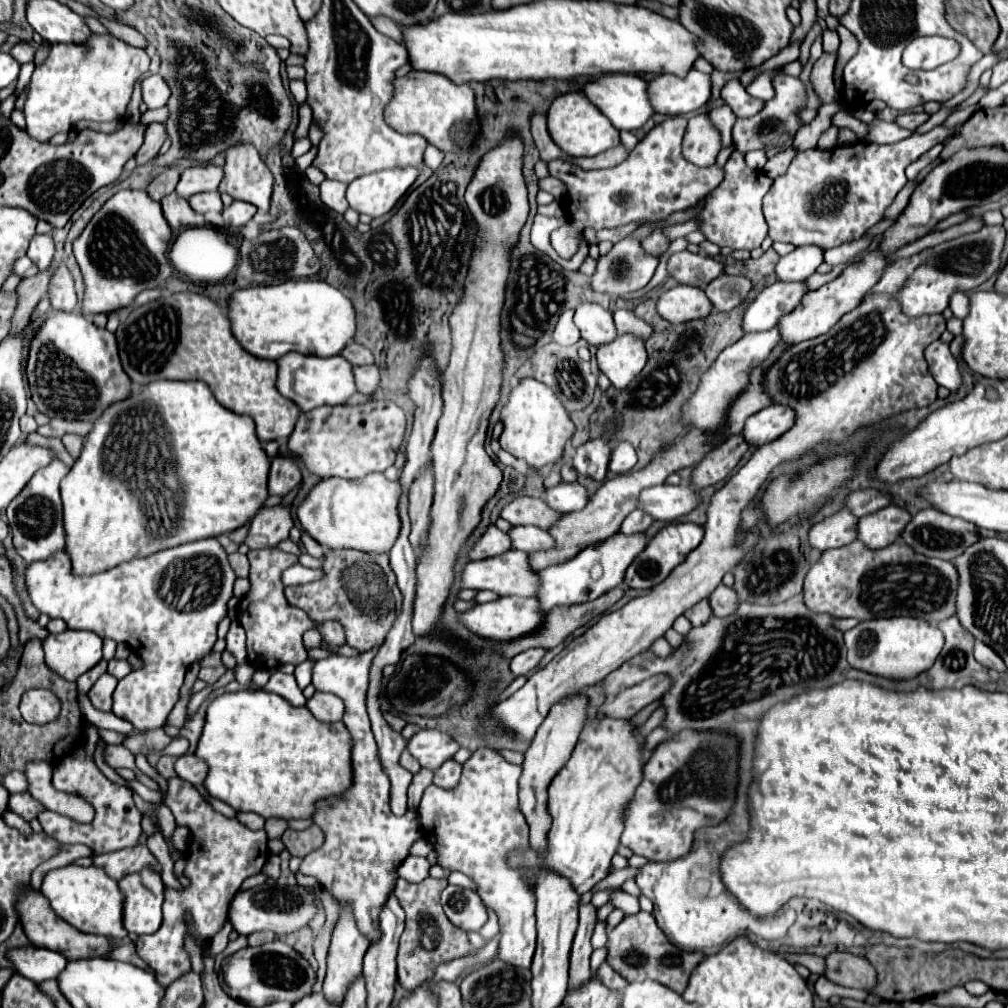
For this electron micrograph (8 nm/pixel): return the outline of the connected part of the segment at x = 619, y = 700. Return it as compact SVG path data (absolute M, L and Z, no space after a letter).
M653 676L651 680L643 680L623 692L619 692L615 698L609 698L599 710L597 716L611 716L611 718L633 718L641 708L647 704L661 700L663 692L671 688L671 680L667 676Z

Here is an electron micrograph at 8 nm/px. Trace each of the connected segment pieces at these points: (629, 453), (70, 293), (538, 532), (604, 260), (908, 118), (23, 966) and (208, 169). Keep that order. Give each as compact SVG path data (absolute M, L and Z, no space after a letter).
M617 442L615 448L613 448L613 454L611 454L609 472L613 472L613 474L625 474L635 464L637 464L635 448L631 444L627 444L627 442Z
M59 262L55 266L55 272L53 272L53 278L51 278L51 284L49 284L49 296L51 296L51 306L55 310L71 312L77 306L73 276L69 274L69 270L63 262Z
M515 526L509 532L509 536L513 540L513 548L523 552L539 552L555 546L555 540L551 540L551 534L537 526Z
M625 238L617 242L607 256L599 258L597 272L591 276L591 286L595 292L613 296L629 294L649 284L657 264L659 260L647 254L641 242Z
M907 112L907 114L901 114L901 116L897 116L897 124L899 126L903 126L903 128L909 128L909 130L917 130L921 124L925 124L927 122L927 118L929 118L929 114L927 112L919 112L919 114L915 114L915 112Z
M31 944L13 948L5 956L15 972L33 980L35 984L41 984L49 978L57 978L67 966L65 956L61 956L59 952L47 948L33 948Z
M195 166L195 168L187 168L181 174L181 180L177 184L177 194L179 196L193 196L199 192L209 192L209 190L217 190L217 186L223 180L223 168L219 166Z

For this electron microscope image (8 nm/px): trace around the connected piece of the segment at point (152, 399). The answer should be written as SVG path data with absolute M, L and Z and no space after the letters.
M159 380L145 388L141 394L131 394L127 400L111 404L103 416L93 424L91 434L85 438L83 452L79 460L73 464L69 474L61 482L61 498L63 498L63 526L65 526L65 552L69 552L71 558L71 570L77 576L89 576L97 572L111 570L127 560L151 556L159 550L175 548L177 544L187 544L203 538L217 538L221 534L229 534L247 522L253 520L255 512L263 506L267 500L267 476L269 476L269 456L265 454L257 434L255 434L255 422L251 416L235 414L227 408L223 408L215 396L211 394L209 386L205 382L171 382L171 380Z

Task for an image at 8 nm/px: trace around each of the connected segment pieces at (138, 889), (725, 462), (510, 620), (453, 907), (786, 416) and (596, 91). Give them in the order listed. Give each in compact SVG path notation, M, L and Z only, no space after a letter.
M143 870L137 874L129 874L119 880L119 888L123 892L123 926L127 932L135 934L153 934L159 930L163 914L163 882L161 876Z
M735 434L727 438L723 444L719 444L713 452L709 452L693 470L693 486L695 490L703 490L707 486L713 486L729 476L729 472L739 464L741 456L749 450L747 442L741 434Z
M505 596L497 602L477 604L473 610L461 614L461 622L483 638L519 640L527 632L535 632L543 620L543 612L535 608L533 598Z
M447 886L441 894L447 918L465 932L477 932L487 922L487 908L477 892L461 886Z
M771 404L753 414L745 422L745 430L741 434L749 444L763 446L779 438L783 432L787 432L791 424L795 424L795 412L791 412L791 408L783 404Z
M635 74L599 76L583 86L583 94L589 98L591 104L595 104L599 110L605 112L605 116L617 130L641 128L655 114L647 98L647 82Z

